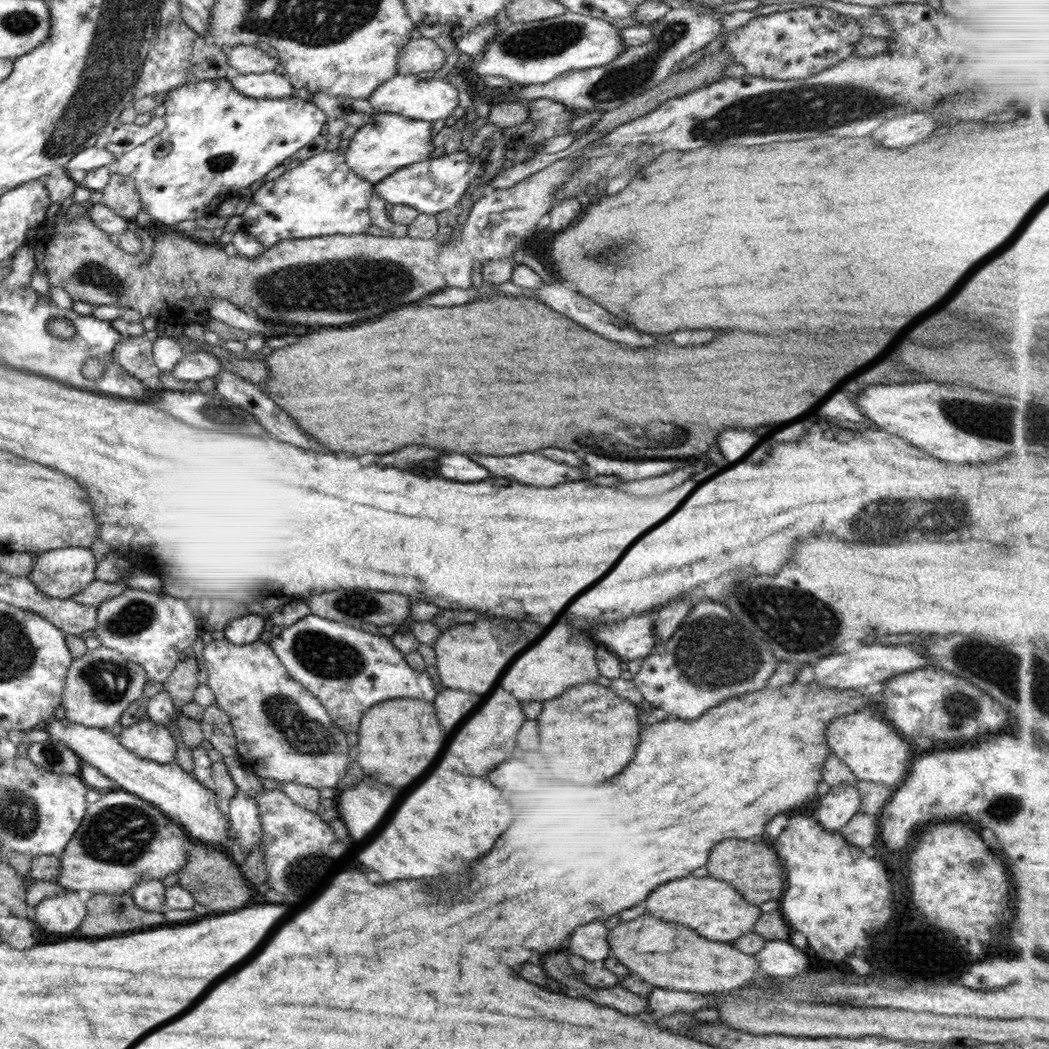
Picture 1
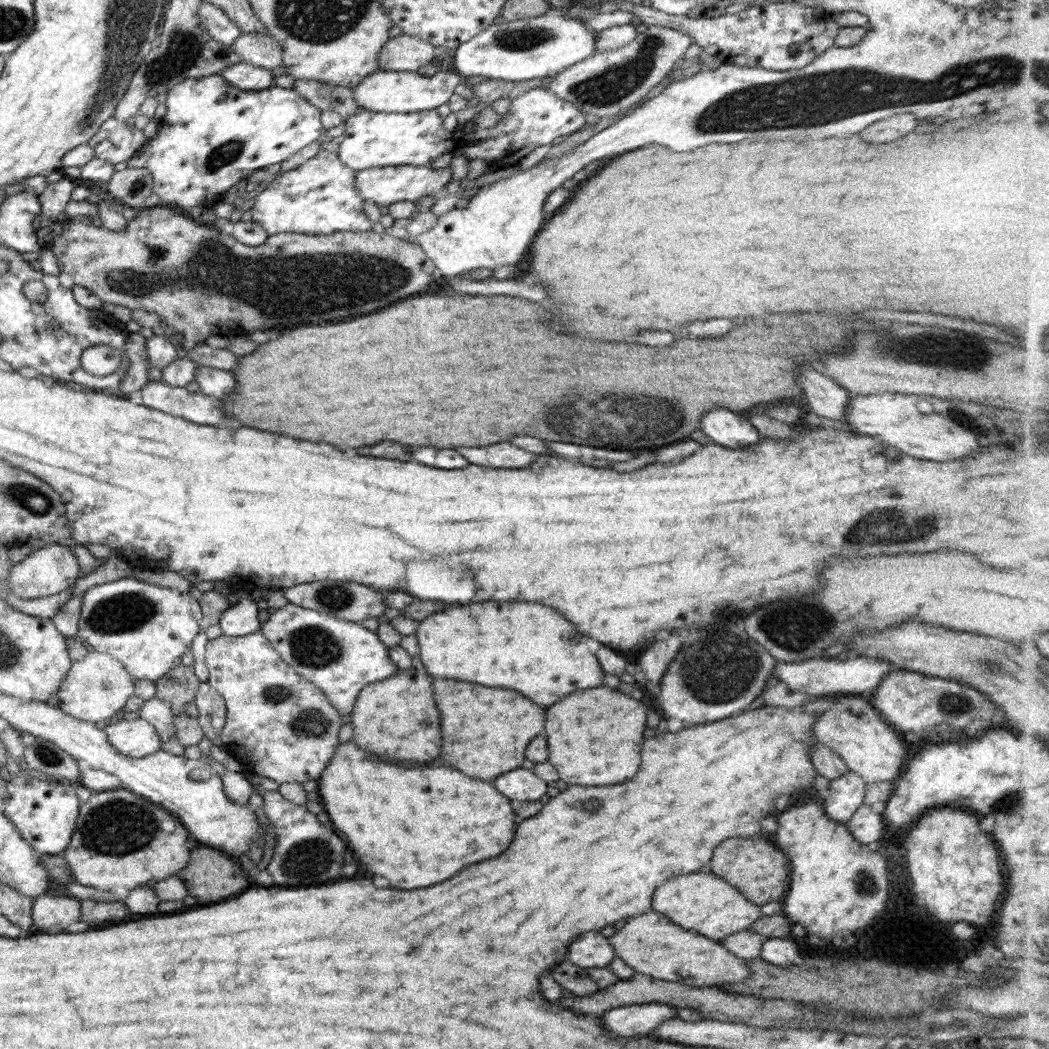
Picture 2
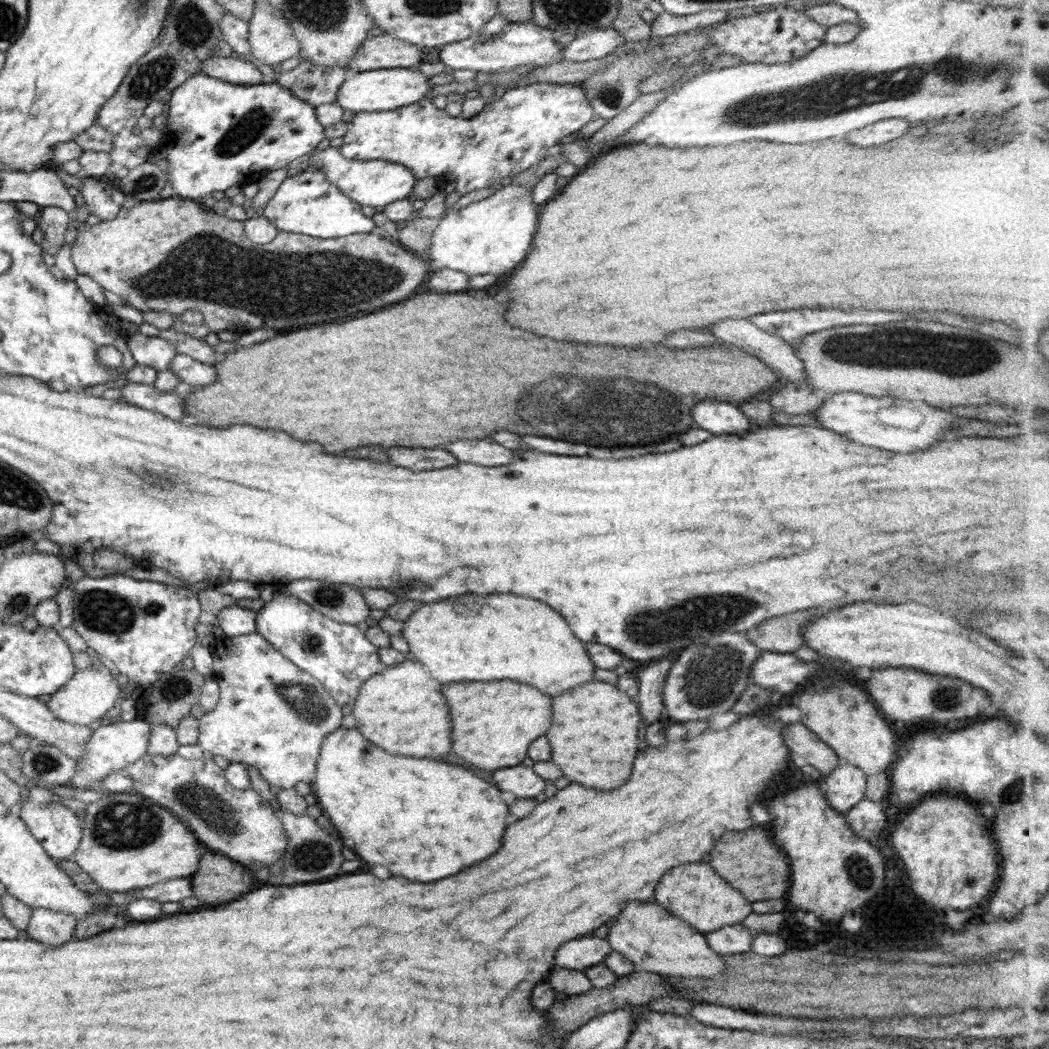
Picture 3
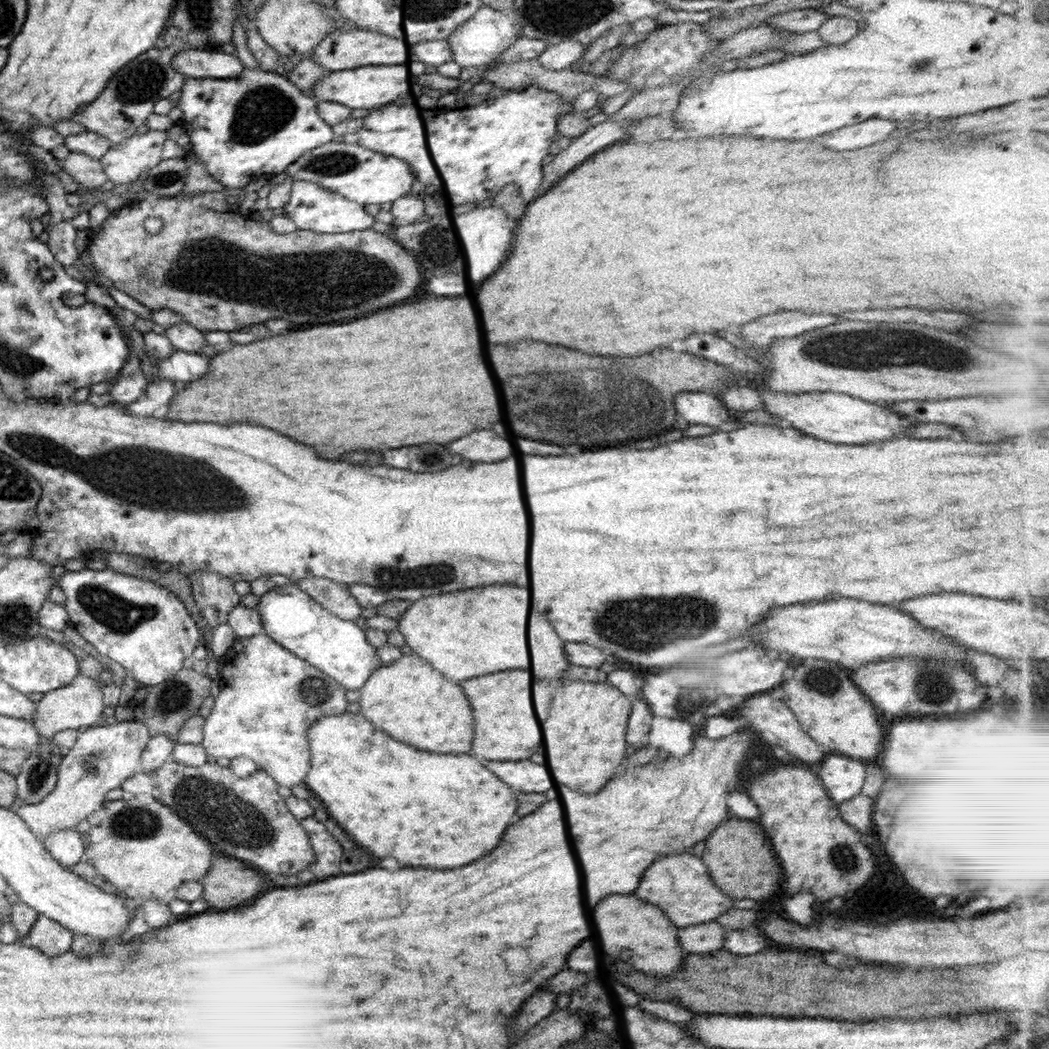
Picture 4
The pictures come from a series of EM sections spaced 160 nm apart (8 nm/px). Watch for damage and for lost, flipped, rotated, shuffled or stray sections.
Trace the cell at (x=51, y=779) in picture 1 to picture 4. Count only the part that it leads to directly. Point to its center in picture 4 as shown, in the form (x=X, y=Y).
(x=67, y=847)

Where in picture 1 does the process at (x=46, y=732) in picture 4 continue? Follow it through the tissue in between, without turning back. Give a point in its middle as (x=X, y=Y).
(x=102, y=683)

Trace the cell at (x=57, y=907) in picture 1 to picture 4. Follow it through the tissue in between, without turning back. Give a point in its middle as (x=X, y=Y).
(x=48, y=936)

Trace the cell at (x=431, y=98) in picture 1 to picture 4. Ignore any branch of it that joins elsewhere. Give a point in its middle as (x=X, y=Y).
(x=370, y=86)

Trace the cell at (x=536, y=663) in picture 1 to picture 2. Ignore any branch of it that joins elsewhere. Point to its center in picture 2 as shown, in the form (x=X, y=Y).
(x=525, y=647)

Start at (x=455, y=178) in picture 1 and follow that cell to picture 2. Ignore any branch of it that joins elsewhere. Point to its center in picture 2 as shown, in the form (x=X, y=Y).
(x=384, y=186)

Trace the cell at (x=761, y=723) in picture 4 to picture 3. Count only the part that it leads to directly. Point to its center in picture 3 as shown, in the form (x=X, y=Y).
(x=799, y=738)

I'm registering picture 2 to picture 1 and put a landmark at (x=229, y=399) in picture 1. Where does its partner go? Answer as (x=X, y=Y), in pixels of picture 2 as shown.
(x=225, y=395)

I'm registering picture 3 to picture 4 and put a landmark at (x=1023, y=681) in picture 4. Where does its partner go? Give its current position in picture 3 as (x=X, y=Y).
(x=1026, y=680)

